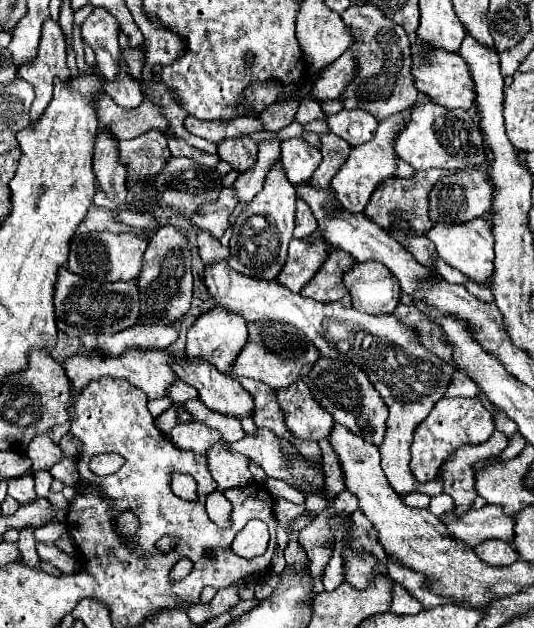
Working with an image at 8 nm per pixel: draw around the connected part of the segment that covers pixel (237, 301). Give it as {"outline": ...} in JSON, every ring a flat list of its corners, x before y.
{"outline":[[218,261,206,267,206,287,226,311,244,317,244,321,280,321,294,325,308,335,308,339,324,357,342,357,344,361,350,361,364,369,376,391,384,397,390,411,386,419,386,437,380,445,382,471,388,483,400,495,408,495,412,491,426,495,442,493,440,479,430,483,418,483,412,477,408,463,412,433,416,425,420,425,420,421,428,417,436,401,444,397,454,367,446,365,440,357,424,349,412,329,400,325,398,319,392,315,372,317,356,311,348,295,336,303,312,301,302,297,300,293,290,293,278,281,258,281,236,273,228,267,228,261]]}

